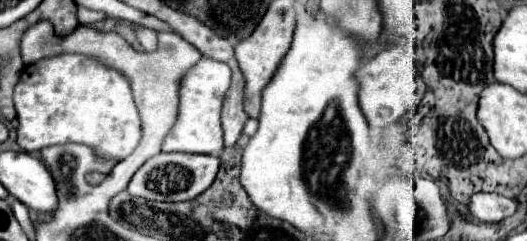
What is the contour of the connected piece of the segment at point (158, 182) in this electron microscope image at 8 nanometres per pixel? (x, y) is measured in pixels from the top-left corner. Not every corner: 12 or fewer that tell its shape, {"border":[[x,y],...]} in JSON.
{"border":[[156,154],[128,192],[184,202],[216,178],[210,154]]}

